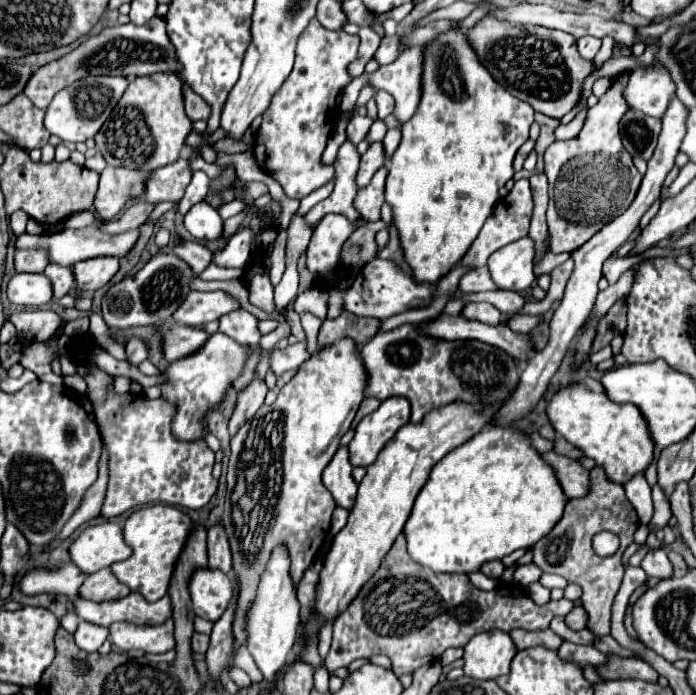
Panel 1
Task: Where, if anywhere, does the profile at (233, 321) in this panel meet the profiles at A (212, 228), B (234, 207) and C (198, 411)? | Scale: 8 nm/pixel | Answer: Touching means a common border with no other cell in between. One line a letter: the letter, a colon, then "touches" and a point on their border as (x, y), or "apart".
A: apart
B: apart
C: touches (235, 340)

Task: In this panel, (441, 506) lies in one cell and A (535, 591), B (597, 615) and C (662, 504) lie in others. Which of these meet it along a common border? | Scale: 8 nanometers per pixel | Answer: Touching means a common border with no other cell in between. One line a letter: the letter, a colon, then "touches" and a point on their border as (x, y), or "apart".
A: apart
B: touches (552, 527)
C: apart

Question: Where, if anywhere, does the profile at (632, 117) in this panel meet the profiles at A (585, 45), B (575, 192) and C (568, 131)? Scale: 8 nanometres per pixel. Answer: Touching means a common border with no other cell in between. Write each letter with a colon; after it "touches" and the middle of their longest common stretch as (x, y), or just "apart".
A: apart
B: touches (620, 137)
C: apart

